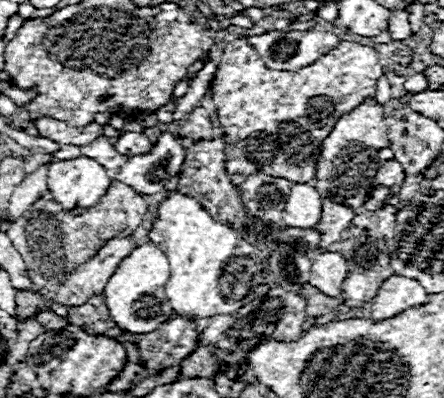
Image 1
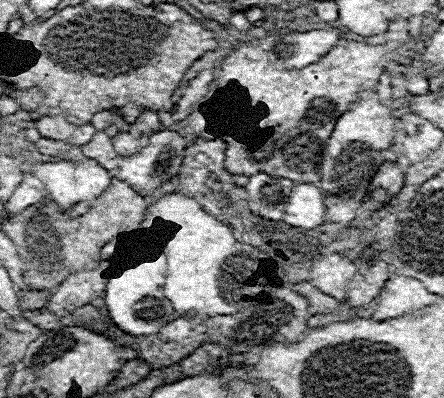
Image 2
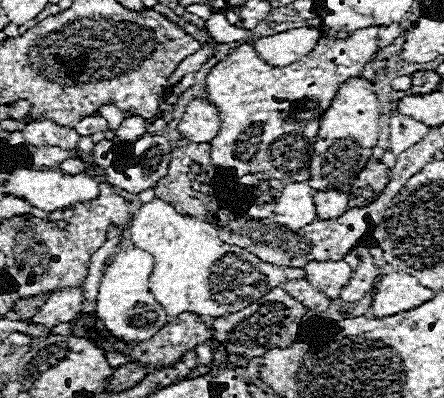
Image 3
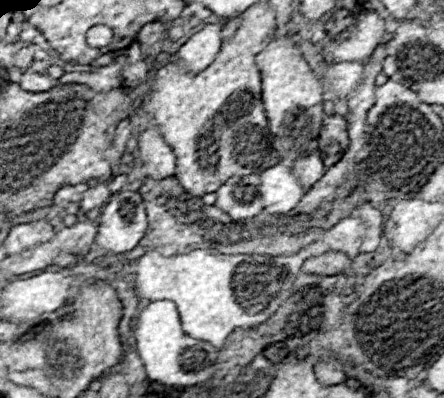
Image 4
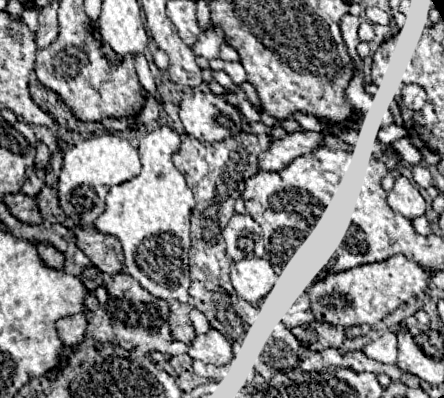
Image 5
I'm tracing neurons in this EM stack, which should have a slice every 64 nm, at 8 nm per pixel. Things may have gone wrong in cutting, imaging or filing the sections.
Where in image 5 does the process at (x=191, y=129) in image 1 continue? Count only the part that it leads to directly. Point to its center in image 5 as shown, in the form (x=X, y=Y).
(x=277, y=156)

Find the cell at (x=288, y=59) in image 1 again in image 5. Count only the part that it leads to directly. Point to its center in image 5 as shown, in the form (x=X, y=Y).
(x=404, y=199)

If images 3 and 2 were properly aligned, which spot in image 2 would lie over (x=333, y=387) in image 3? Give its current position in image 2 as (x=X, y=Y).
(x=338, y=390)

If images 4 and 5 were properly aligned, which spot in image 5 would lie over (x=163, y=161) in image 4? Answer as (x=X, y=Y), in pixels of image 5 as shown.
(x=273, y=156)

